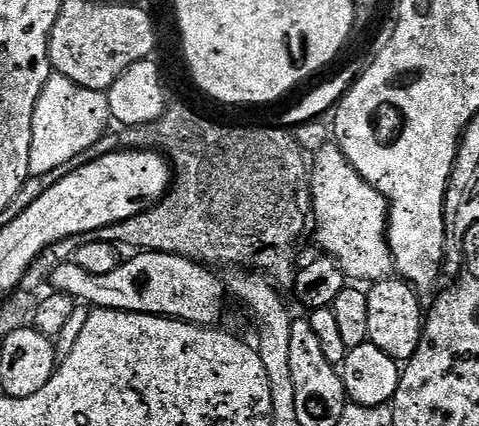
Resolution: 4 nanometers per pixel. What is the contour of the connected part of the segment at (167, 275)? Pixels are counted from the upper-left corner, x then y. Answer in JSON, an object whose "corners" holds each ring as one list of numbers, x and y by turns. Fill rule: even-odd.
{"corners":[[137,252,122,261,115,272,107,272,107,276,91,276,91,272,83,272,76,261,61,262,53,270,52,289,58,294,65,294,78,303,90,302,90,307,98,310,118,310,132,314,157,314,161,318,176,318,179,322,190,322,192,326,216,327,225,310,227,299,226,283,217,279,210,267,184,258,182,254,155,254,152,252]]}

